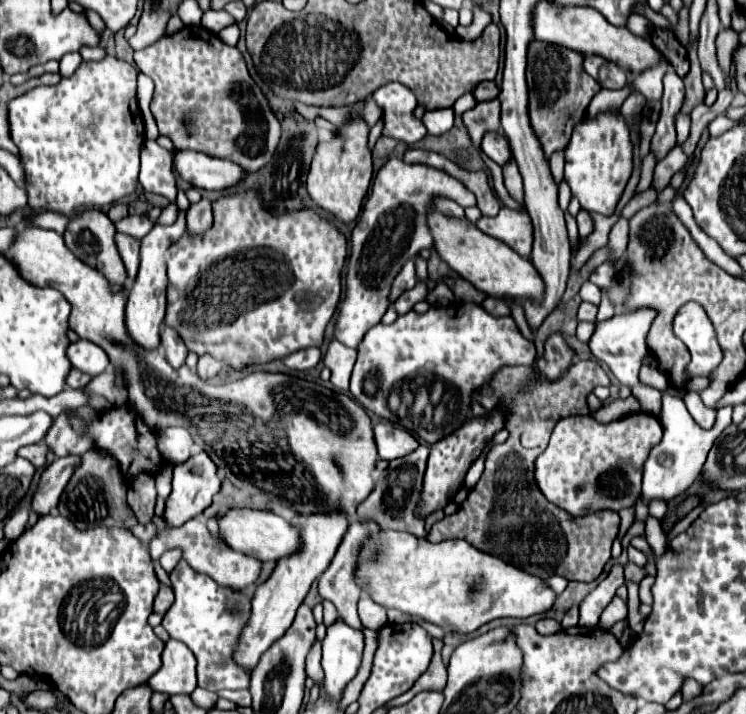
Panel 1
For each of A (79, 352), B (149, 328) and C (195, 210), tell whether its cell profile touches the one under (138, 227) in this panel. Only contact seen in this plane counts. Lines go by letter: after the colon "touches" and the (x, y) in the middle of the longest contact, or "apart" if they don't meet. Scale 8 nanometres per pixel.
A: apart
B: touches (148, 232)
C: apart

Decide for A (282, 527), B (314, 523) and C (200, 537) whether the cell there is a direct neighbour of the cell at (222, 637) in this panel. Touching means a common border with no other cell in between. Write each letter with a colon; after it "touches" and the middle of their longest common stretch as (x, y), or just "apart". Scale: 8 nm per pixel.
A: apart
B: touches (238, 637)
C: touches (211, 577)

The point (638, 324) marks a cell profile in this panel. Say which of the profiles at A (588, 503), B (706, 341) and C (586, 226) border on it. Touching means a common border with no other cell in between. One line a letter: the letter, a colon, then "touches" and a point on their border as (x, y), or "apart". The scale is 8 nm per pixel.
A: touches (650, 413)
B: apart
C: apart

